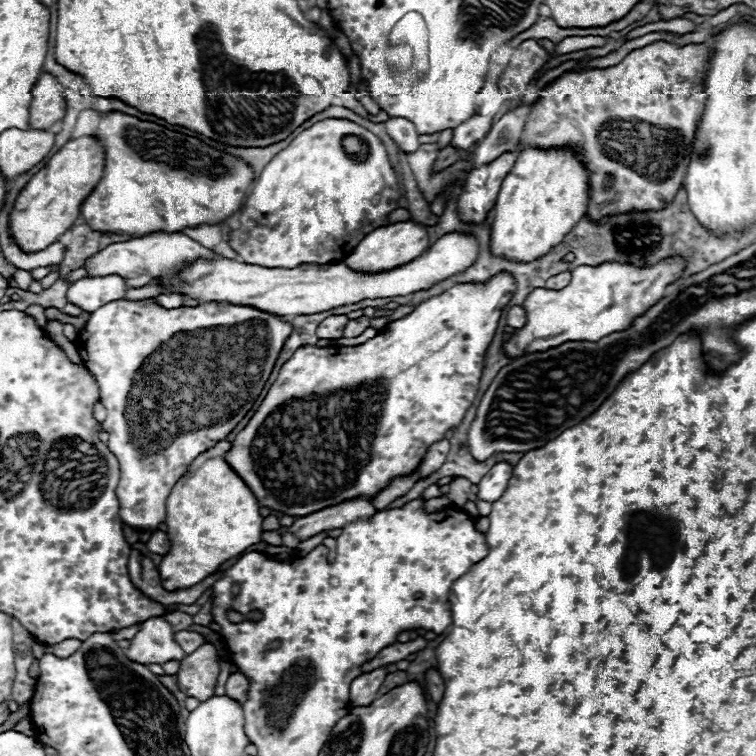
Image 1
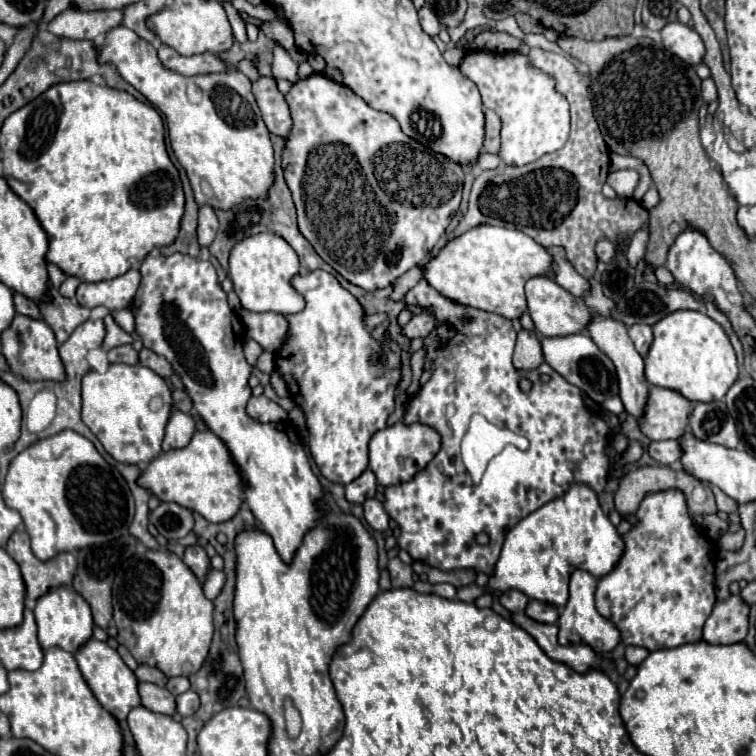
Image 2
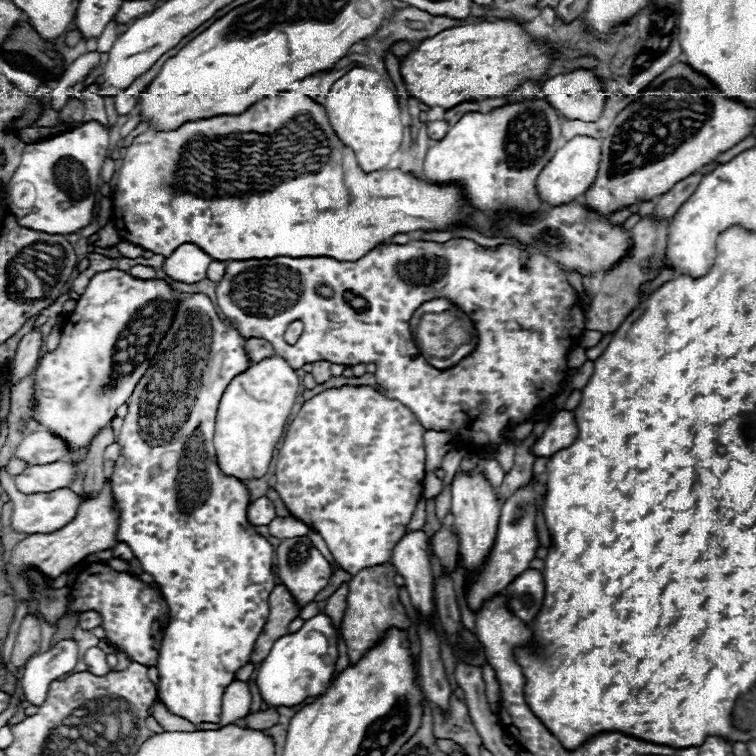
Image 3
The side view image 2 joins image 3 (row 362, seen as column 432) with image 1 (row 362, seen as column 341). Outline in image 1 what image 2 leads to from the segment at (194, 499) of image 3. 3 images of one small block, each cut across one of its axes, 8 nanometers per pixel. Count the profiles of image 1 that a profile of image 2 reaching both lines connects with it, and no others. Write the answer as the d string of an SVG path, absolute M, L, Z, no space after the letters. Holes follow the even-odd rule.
M118 300L90 312L74 344L86 370L98 382L100 402L108 412L102 430L110 434L106 446L120 464L116 496L124 524L156 530L158 524L166 520L166 500L174 484L184 476L198 454L214 448L246 416L262 392L290 332L292 326L274 314L224 302L164 310L150 302L144 304L144 300Z

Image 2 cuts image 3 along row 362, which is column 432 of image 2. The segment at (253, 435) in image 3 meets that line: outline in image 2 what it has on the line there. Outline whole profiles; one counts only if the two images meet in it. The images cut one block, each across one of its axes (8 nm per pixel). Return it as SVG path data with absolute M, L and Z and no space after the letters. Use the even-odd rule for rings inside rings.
M476 226L448 240L434 258L424 262L424 280L444 298L500 314L504 318L520 318L526 312L524 282L530 276L552 276L550 254L538 242L520 230L504 230L498 226Z

